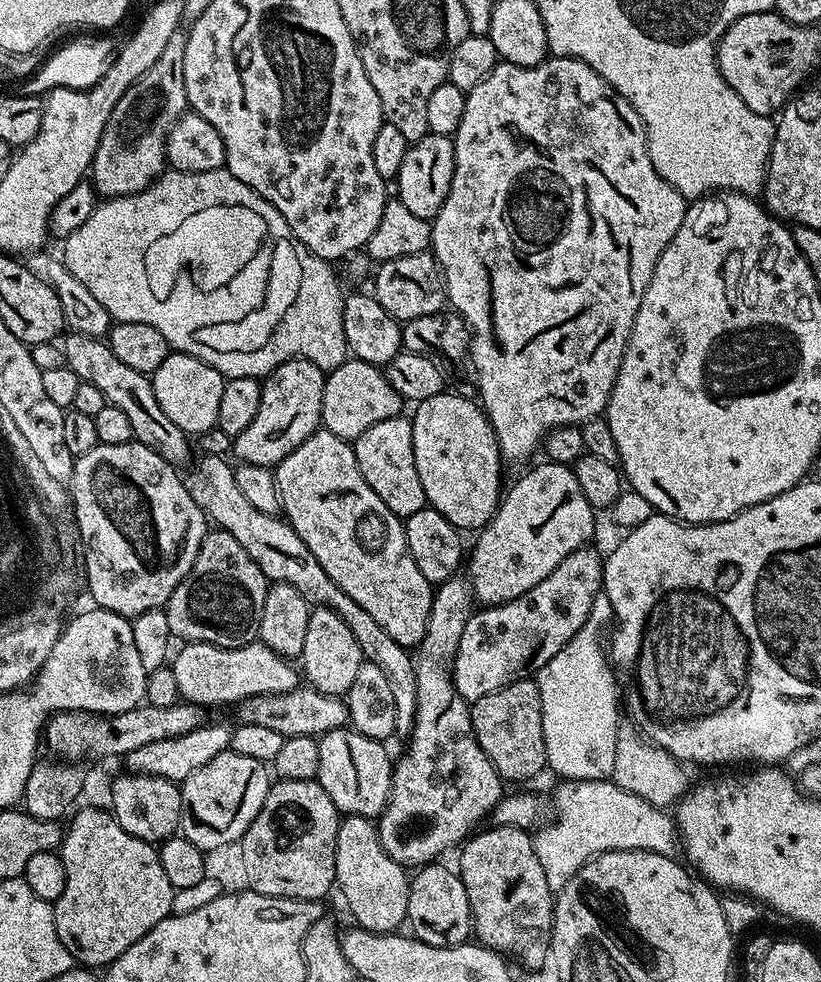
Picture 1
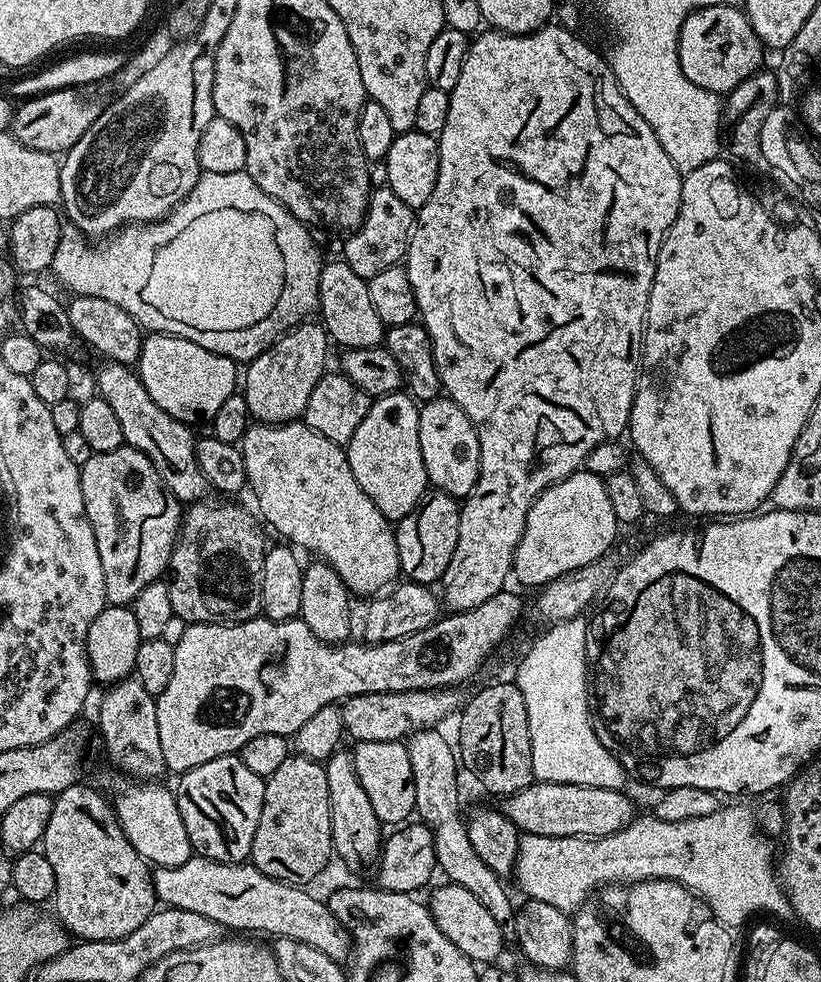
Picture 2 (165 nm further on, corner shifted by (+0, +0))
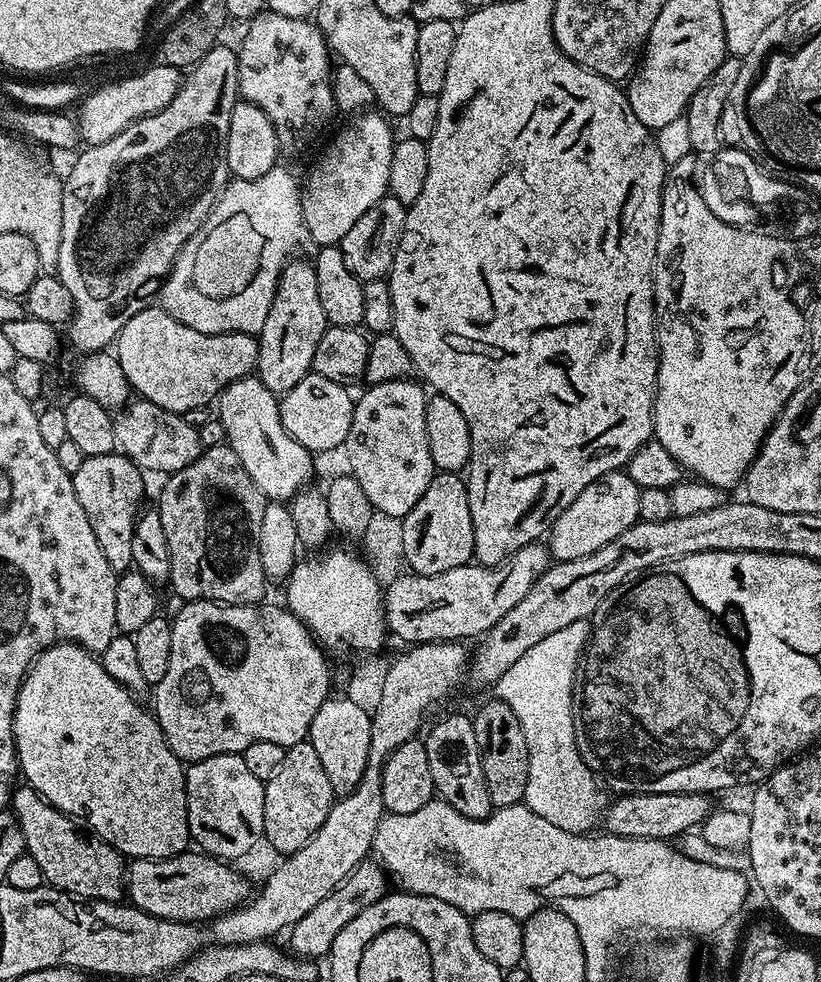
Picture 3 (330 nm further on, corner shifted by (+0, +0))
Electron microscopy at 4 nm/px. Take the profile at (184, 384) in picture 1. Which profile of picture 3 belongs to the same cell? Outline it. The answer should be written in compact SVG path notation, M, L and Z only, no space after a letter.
M141 307L140 312L134 314L130 318L130 322L126 322L126 326L122 326L120 335L114 341L114 354L120 359L122 374L126 374L133 393L154 402L168 412L182 414L186 410L194 410L194 406L211 405L226 386L255 373L258 346L260 345L260 341L255 335L244 332L202 334L198 330L186 326L161 307L148 307Z

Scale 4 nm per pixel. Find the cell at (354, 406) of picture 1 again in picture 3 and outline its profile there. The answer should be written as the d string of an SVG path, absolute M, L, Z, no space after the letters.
M309 372L302 382L298 382L298 386L279 397L280 421L282 426L286 426L286 434L290 434L294 442L306 446L306 450L313 454L343 449L356 409L354 396L348 390L343 384L322 378L322 374Z

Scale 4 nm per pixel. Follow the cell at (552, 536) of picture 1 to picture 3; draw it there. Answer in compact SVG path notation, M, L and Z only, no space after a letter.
M627 471L611 472L603 480L595 480L552 524L546 547L553 561L586 558L586 554L594 554L594 550L602 550L606 542L614 542L622 530L634 526L640 520L638 498L640 488L628 476Z

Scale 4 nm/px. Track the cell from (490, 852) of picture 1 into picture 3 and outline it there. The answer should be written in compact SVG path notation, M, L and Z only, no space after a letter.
M444 716L423 737L426 759L430 761L430 778L434 778L435 795L466 818L485 820L494 811L488 783L482 770L478 738L474 738L472 716Z

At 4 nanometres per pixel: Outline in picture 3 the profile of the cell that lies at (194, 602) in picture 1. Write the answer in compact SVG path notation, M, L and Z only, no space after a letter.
M227 443L219 444L213 448L205 448L196 461L191 462L185 469L171 473L167 477L168 480L164 484L164 489L160 492L160 505L158 511L162 518L162 530L166 530L166 542L170 550L170 585L181 597L181 601L189 600L209 600L215 604L258 604L265 599L264 584L266 585L266 577L262 570L262 558L258 558L258 530L262 526L262 514L264 513L264 505L266 497L258 490L258 486L254 486L254 478L250 478L250 474L246 474L246 470L242 466L242 462L238 462L238 454L234 454L234 450L228 447Z

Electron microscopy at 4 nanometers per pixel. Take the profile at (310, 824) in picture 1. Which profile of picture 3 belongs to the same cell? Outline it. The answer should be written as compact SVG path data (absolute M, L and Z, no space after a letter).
M310 743L295 744L284 750L282 767L274 778L264 786L264 834L263 839L279 854L302 850L310 838L326 822L334 803L334 793L326 769L318 759L314 746Z

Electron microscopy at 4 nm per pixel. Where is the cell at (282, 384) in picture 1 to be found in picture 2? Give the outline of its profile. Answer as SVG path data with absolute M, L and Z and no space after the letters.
M301 322L292 328L290 331L284 333L284 335L277 338L274 343L268 345L262 354L258 354L258 358L247 361L245 370L242 372L242 391L244 397L246 398L246 406L248 407L251 419L253 421L259 422L261 424L291 424L293 422L299 421L304 415L306 410L306 401L310 399L310 390L314 390L314 386L318 386L318 382L321 378L326 375L326 367L324 368L324 363L328 360L328 348L330 349L330 341L327 332L324 331L323 323L315 322L316 324L308 324L312 322Z

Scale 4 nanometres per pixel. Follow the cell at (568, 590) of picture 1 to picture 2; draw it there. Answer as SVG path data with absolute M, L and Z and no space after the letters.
M511 590L494 594L486 602L468 612L441 615L430 626L401 640L381 644L334 645L322 642L299 618L269 620L261 614L255 620L237 624L189 624L180 641L175 641L174 674L170 686L156 697L158 739L162 742L162 758L169 773L183 774L220 756L239 753L250 738L258 734L278 734L289 738L322 706L336 704L349 696L367 692L405 692L406 690L452 690L464 684L484 663L488 655L508 636L520 616L520 600Z

